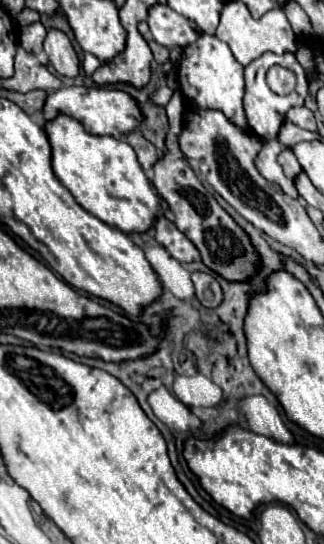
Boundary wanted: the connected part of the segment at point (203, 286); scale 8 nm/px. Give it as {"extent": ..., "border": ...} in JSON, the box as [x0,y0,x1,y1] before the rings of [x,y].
{"extent":[192,271,222,309],"border":[[[200,271],[192,273],[192,283],[196,287],[196,297],[204,307],[212,309],[222,303],[220,283],[210,273],[200,273]]]}

